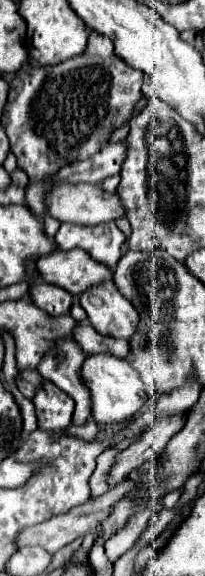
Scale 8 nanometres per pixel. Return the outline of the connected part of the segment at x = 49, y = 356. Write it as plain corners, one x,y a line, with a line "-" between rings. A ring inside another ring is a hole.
64,337
60,345
52,345
48,353
44,355
44,361
40,361
40,369
36,369
44,379
58,385
62,391
66,391
74,401
74,425
82,425
90,419
90,397
88,389
80,381
80,365
84,361
84,351
76,345
74,339

